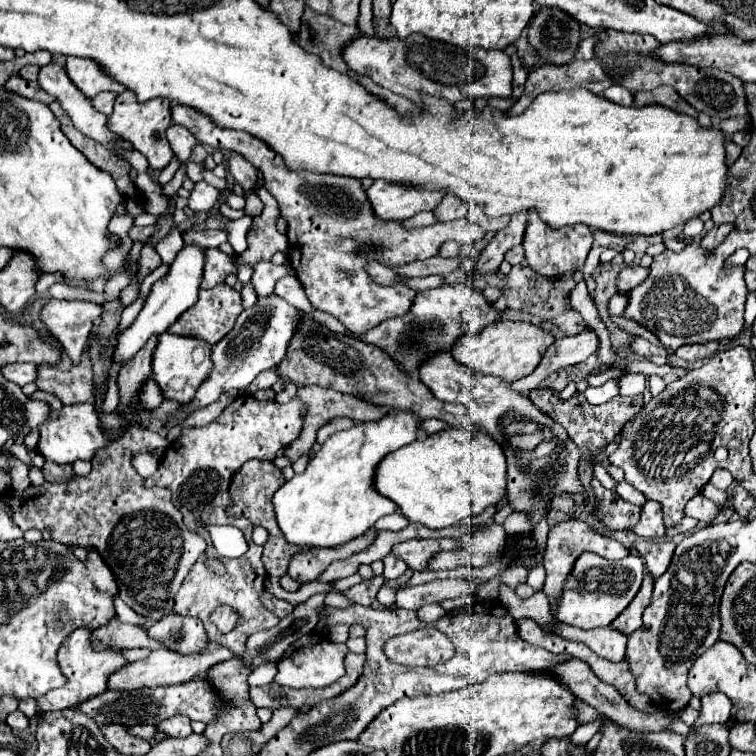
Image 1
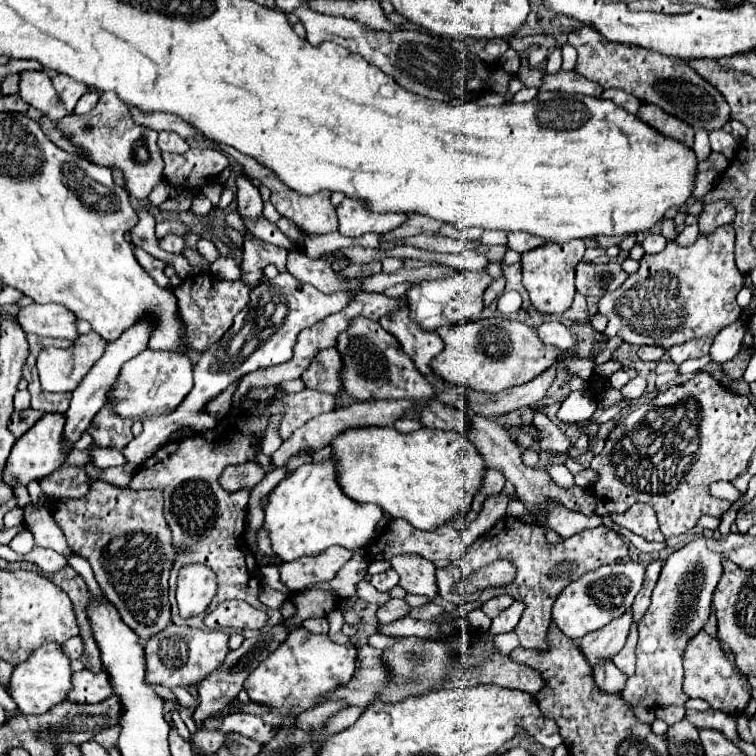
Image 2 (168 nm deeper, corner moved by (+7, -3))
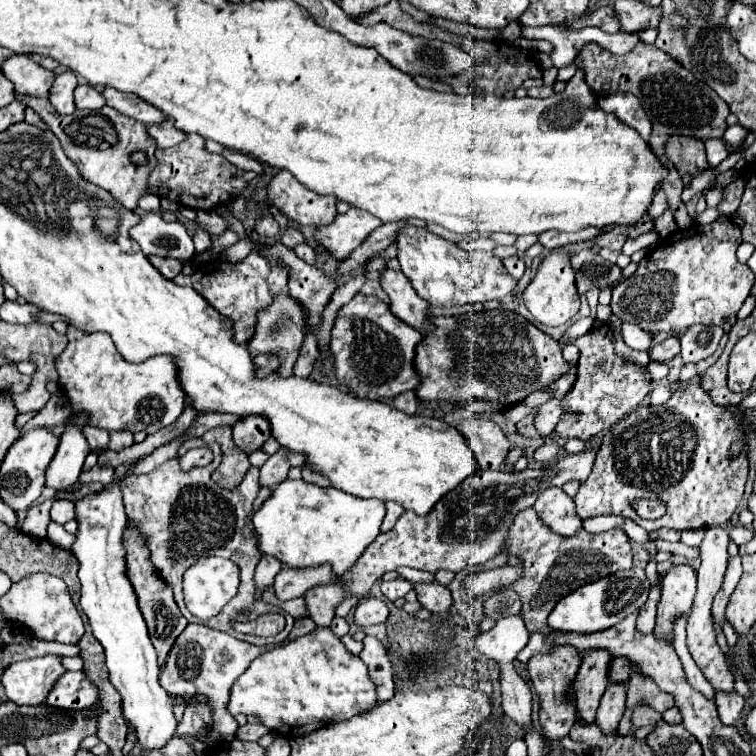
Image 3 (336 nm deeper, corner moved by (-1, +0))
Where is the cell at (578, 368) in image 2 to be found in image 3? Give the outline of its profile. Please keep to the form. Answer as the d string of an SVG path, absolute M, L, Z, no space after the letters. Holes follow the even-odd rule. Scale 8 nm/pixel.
M493 309L457 317L429 315L429 321L437 329L425 333L415 353L415 369L421 377L415 393L421 401L469 403L471 399L483 399L497 401L507 409L571 369L561 355L559 343L513 311Z

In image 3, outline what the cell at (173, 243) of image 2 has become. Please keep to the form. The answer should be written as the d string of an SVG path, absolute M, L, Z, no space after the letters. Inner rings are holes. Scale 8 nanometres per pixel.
M161 211L143 213L141 221L131 229L131 239L151 257L171 257L187 263L195 255L193 239L181 221L165 221Z

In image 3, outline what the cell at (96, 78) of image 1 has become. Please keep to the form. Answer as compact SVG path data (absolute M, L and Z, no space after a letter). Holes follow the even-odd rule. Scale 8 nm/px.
M65 71L55 77L49 89L49 101L59 115L67 115L75 111L73 105L73 89L77 87L77 77L71 71Z

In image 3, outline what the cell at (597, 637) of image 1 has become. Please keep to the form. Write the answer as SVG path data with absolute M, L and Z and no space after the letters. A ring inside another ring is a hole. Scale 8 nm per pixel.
M609 683L607 691L601 697L601 705L597 709L597 725L599 729L609 735L617 731L617 725L625 711L625 685L623 683Z

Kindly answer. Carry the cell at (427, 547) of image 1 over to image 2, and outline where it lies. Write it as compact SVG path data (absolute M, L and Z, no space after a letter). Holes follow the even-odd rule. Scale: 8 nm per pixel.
M393 556L389 564L401 576L399 584L409 594L423 594L429 596L431 600L437 596L433 562L421 560L421 556Z

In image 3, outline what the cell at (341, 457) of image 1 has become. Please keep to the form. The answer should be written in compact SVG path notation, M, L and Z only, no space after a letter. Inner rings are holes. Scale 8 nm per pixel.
M285 479L253 515L259 551L279 559L287 567L305 569L331 565L335 577L343 577L379 535L385 505L377 499L361 499L335 487L321 489L303 479Z

